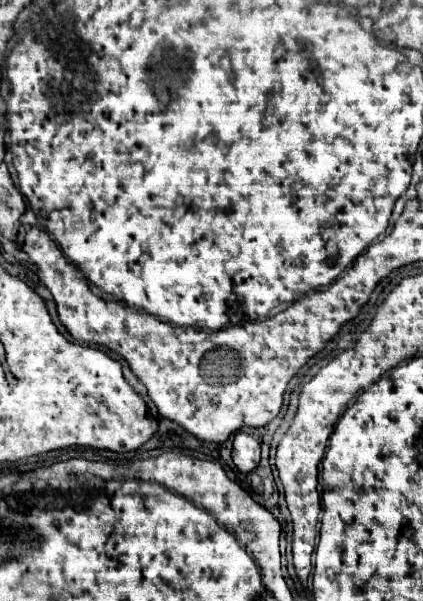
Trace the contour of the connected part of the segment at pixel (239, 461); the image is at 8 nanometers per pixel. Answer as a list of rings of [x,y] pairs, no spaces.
[[[236,433],[233,441],[232,459],[238,471],[250,473],[260,463],[260,445],[246,433]]]

